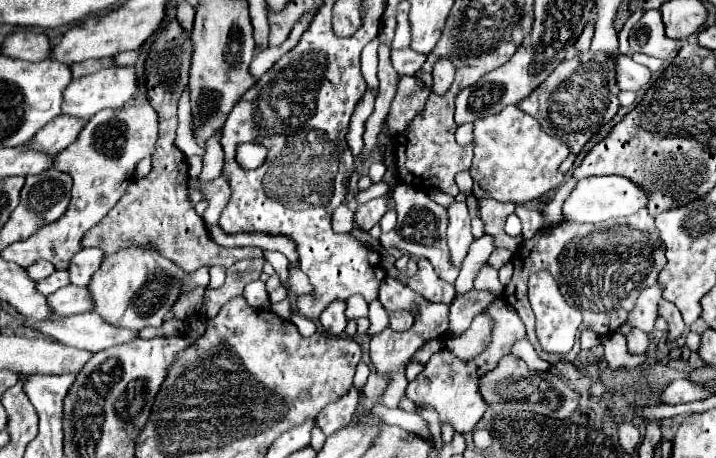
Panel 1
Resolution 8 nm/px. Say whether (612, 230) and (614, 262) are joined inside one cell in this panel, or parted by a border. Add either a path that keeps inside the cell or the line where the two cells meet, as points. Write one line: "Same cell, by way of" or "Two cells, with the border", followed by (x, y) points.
Same cell, by way of (608, 246)

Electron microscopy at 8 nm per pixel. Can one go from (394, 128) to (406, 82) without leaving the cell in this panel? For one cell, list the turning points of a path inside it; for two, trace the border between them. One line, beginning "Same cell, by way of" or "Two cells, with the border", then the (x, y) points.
Same cell, by way of (397, 105)

